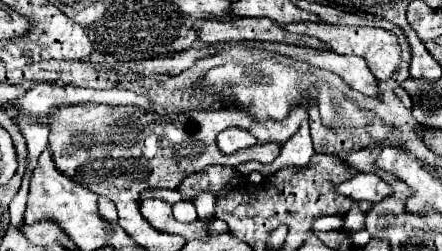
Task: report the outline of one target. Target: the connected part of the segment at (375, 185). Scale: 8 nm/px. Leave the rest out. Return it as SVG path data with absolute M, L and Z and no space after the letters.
M357 173L349 181L337 185L337 191L355 201L379 203L387 195L391 195L391 187L375 173Z

